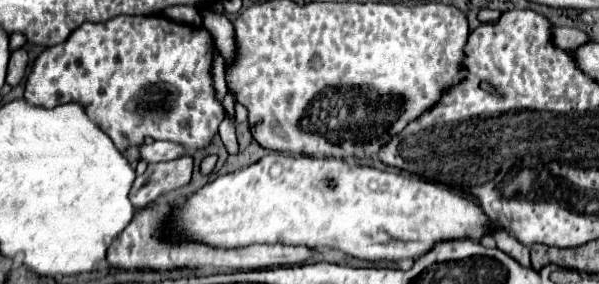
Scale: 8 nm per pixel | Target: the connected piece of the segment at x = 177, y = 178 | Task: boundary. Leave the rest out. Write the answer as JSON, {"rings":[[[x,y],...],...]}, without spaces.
{"rings":[[[181,156],[181,160],[149,164],[145,174],[135,180],[129,200],[133,202],[135,208],[143,208],[155,202],[161,194],[185,186],[191,180],[191,172],[193,172],[191,156]]]}

